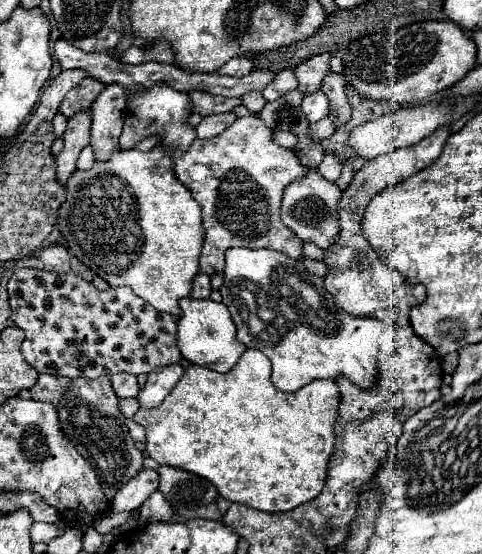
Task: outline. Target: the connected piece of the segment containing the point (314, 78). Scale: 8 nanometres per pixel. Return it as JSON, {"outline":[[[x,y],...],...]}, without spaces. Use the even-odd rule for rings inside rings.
{"outline":[[[317,54],[315,58],[309,58],[307,62],[299,64],[299,68],[295,68],[295,76],[299,80],[297,90],[303,94],[313,94],[321,90],[323,78],[329,72],[329,62],[331,62],[331,54]]]}

